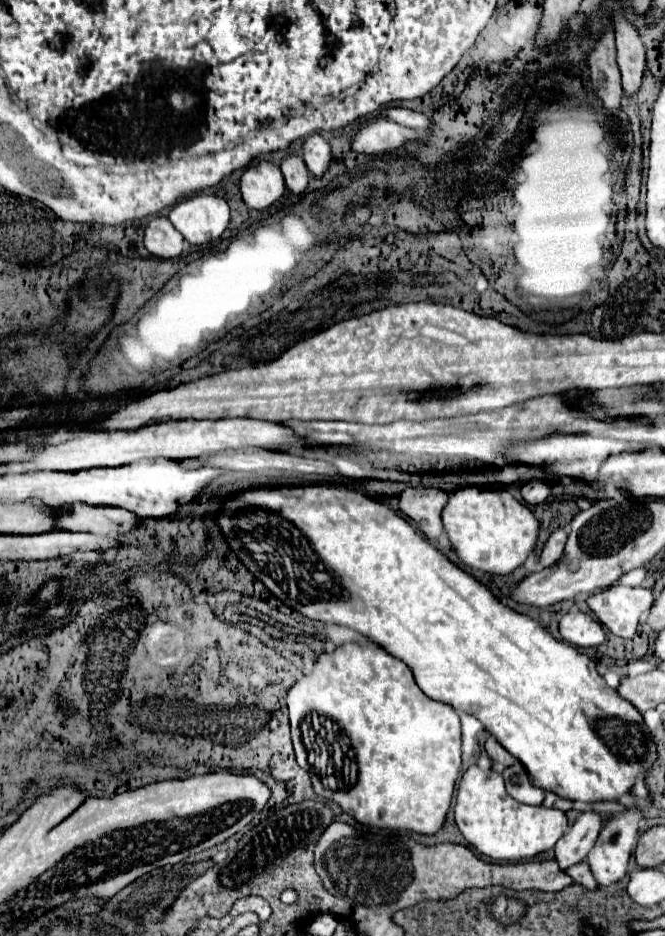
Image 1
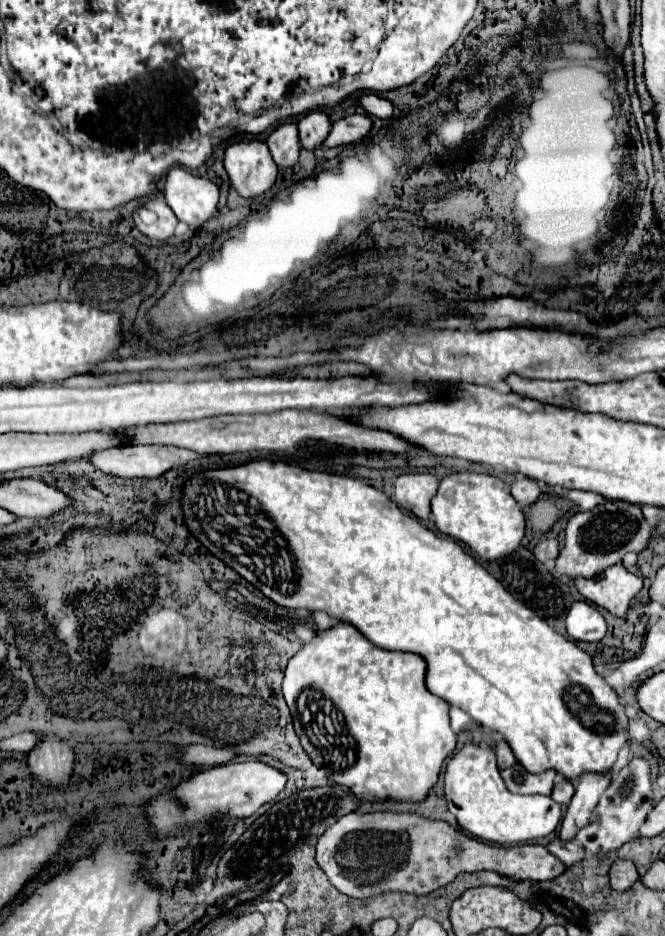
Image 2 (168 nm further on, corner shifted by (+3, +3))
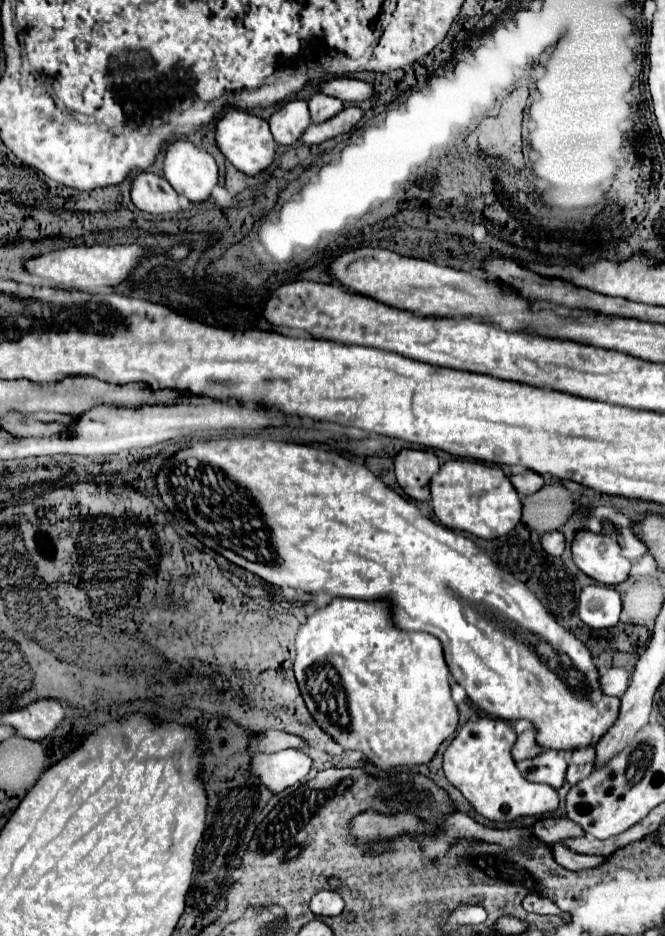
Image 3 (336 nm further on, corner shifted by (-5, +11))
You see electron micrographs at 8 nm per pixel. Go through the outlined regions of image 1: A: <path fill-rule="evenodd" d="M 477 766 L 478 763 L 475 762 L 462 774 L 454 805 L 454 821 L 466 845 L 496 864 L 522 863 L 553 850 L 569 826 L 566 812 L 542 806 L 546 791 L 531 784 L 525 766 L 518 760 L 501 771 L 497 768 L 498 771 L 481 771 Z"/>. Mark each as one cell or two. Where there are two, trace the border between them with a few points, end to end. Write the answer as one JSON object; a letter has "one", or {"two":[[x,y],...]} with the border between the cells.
{"A":{"two":[[501,771],[504,787],[515,799],[524,804],[541,806]]}}

